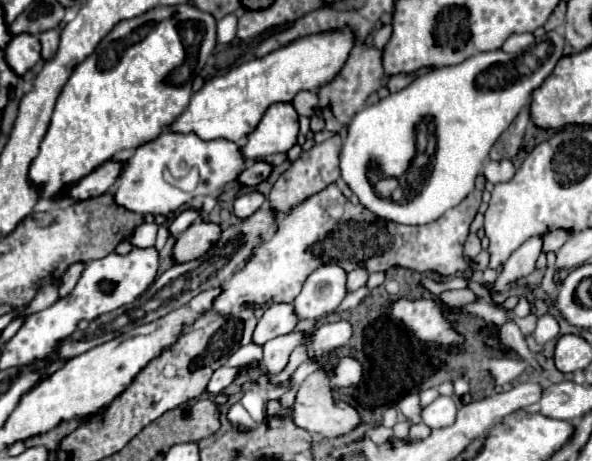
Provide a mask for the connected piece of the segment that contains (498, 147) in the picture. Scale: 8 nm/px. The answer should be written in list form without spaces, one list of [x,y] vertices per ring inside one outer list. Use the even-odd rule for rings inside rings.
[[[523,108],[517,118],[513,120],[513,124],[499,136],[499,140],[493,144],[491,148],[491,154],[489,158],[491,160],[503,160],[503,158],[513,158],[519,148],[521,148],[521,142],[523,142],[523,134],[525,134],[525,128],[531,120],[531,114],[529,114],[529,108]]]

